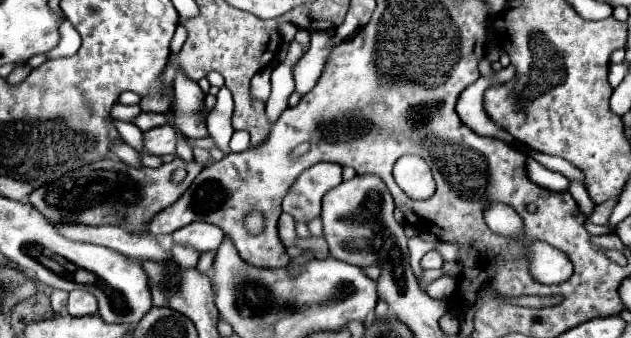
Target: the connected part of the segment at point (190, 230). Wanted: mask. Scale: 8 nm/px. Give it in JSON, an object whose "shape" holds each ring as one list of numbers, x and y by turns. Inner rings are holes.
{"shape":[[193,222,193,224,179,228,171,236,179,244,191,246,199,252,207,252,207,250,219,248,219,244,223,240,223,230,219,230,217,226,211,226,209,222]]}

